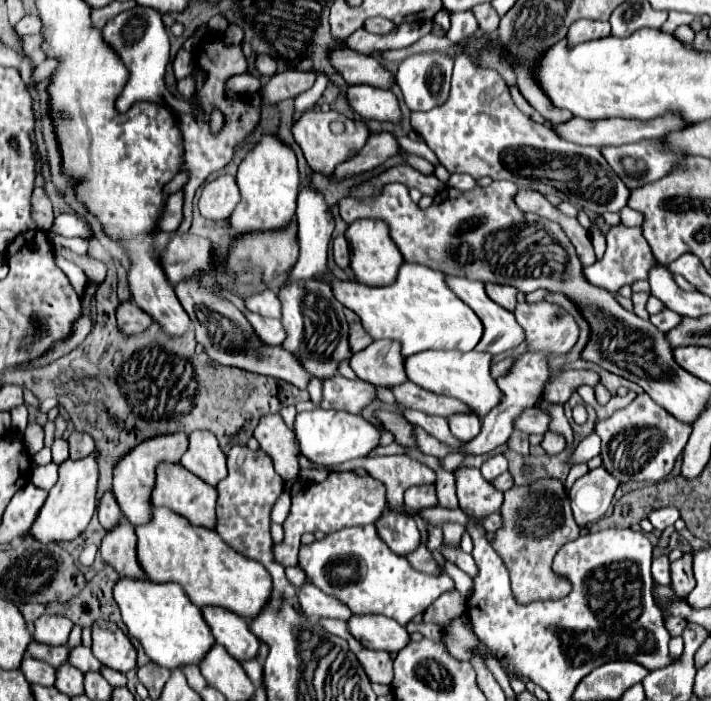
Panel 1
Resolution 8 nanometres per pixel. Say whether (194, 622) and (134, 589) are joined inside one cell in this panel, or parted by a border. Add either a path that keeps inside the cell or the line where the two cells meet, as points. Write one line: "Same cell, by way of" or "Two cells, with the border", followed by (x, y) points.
Same cell, by way of (149, 607)

